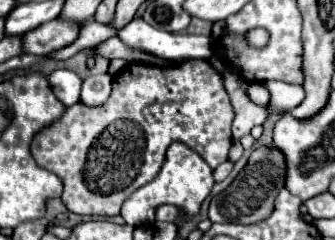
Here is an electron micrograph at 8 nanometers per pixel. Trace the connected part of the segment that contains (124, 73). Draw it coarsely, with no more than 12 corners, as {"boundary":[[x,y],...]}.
{"boundary":[[208,61],[130,63],[30,153],[68,211],[114,217],[172,141],[232,145]]}

